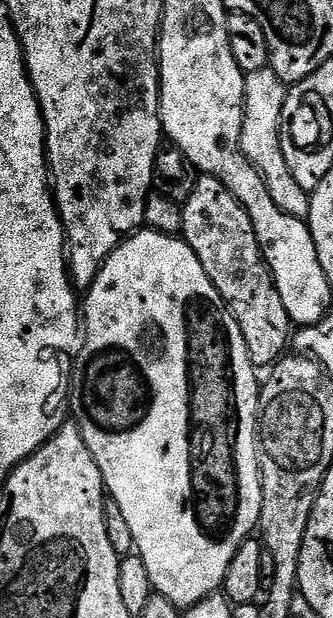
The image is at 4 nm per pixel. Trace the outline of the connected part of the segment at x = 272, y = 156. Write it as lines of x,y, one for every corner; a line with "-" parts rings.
269,66
259,71
252,71
246,75
246,102
242,116
242,153
254,164
266,181
266,188
272,193
272,201
281,211
288,212
292,217
306,221
310,217
310,195
300,185
296,185
296,179
288,169
288,161
284,161
284,153
280,149
280,137
278,136
278,122
282,120
282,110
286,100
287,84

